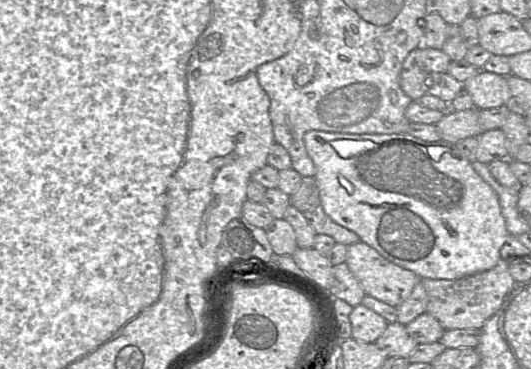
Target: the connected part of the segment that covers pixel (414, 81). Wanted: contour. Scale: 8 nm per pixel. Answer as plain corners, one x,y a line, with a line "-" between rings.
422,49
412,50
405,58
400,73
400,87
412,101
417,101
427,93
430,73
423,62

